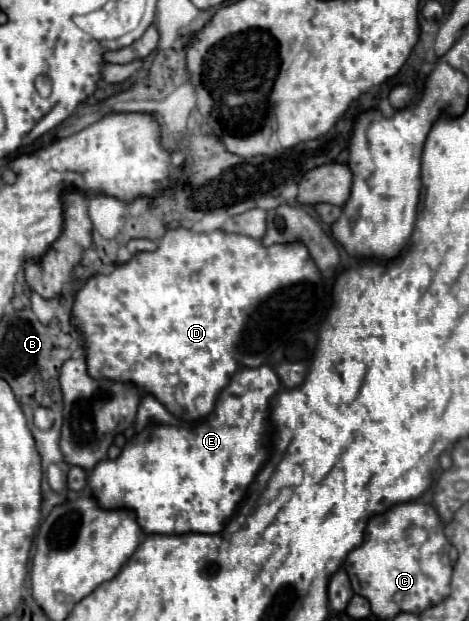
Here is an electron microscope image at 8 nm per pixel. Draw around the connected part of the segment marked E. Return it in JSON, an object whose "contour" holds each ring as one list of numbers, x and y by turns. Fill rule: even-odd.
{"contour":[[242,368,220,392,214,410,198,422,176,420,154,396,144,396,138,406,134,438,116,460,98,462,88,474,90,496,102,510,134,510,144,534,218,534,268,458,268,404,278,390,280,380,272,368]]}

